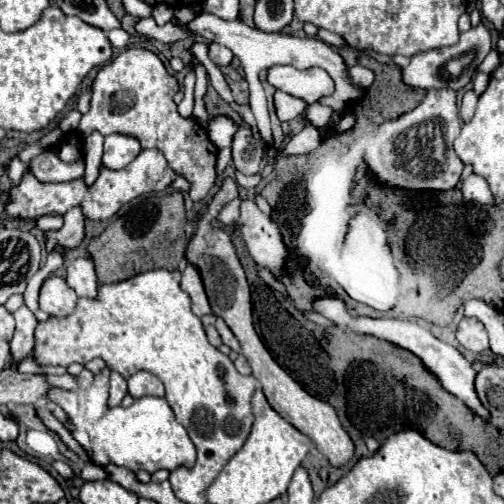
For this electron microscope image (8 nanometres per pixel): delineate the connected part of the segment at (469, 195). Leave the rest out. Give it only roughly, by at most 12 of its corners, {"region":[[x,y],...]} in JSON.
{"region":[[474,173],[462,183],[466,201],[498,205],[488,183]]}

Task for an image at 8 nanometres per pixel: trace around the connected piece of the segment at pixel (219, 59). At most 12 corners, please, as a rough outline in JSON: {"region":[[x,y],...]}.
{"region":[[210,51],[210,59],[218,67],[228,67],[232,51]]}

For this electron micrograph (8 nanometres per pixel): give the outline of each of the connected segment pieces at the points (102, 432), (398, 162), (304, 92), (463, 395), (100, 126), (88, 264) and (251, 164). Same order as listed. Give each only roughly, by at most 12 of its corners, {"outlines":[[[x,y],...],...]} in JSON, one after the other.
{"outlines":[[[108,371],[80,391],[94,447],[130,471],[194,465],[166,399],[108,407]],[[430,89],[364,145],[376,185],[454,189],[456,93]],[[278,65],[268,81],[308,105],[334,91],[324,69]],[[342,297],[312,309],[346,333],[366,333],[416,355],[440,385],[490,421],[476,369],[416,321],[352,317]],[[126,49],[98,71],[78,131],[136,137],[190,181],[216,181],[218,149],[180,117],[156,53]],[[88,257],[68,263],[66,283],[78,297],[98,295],[98,277]],[[242,125],[234,135],[232,159],[244,175],[260,173],[264,149]]]}

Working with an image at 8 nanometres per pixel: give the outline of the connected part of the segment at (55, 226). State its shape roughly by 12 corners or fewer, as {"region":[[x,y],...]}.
{"region":[[60,215],[38,219],[38,229],[58,231],[64,223]]}

